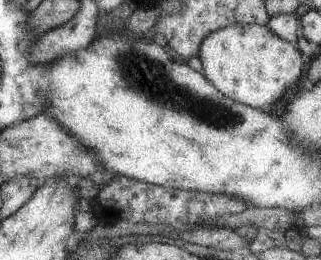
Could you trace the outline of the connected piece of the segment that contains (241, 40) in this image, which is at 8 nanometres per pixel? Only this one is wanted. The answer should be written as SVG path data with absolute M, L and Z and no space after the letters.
M234 25L206 36L198 51L203 77L225 97L271 113L303 76L305 62L295 43L278 38L266 25Z

